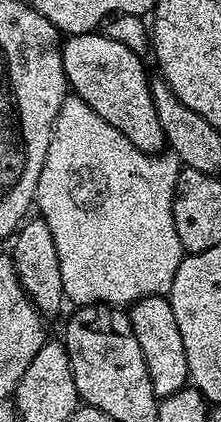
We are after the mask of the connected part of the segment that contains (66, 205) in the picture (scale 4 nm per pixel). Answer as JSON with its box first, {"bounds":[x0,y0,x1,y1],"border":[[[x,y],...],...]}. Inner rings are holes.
{"bounds":[35,97,182,308],"border":[[[75,97],[65,98],[60,113],[56,118],[56,128],[52,131],[52,141],[48,150],[48,157],[44,162],[44,169],[40,174],[38,189],[36,190],[35,206],[38,208],[39,218],[49,227],[53,243],[57,247],[57,259],[60,262],[59,286],[64,287],[64,295],[72,303],[78,303],[81,308],[91,308],[93,305],[131,305],[138,299],[145,299],[147,295],[167,296],[172,290],[174,275],[182,258],[182,248],[178,233],[175,231],[172,203],[175,201],[176,180],[182,170],[182,164],[175,154],[160,153],[147,155],[142,153],[117,127],[110,125],[86,101]]]}

